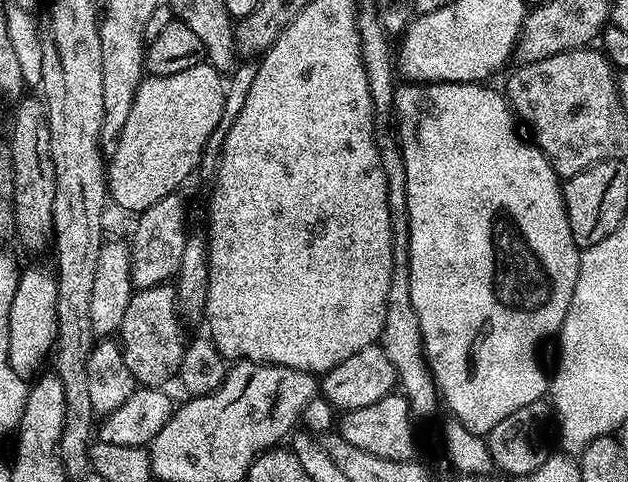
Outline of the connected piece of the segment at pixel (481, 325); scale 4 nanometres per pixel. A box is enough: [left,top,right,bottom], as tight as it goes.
[393,83,580,435]

